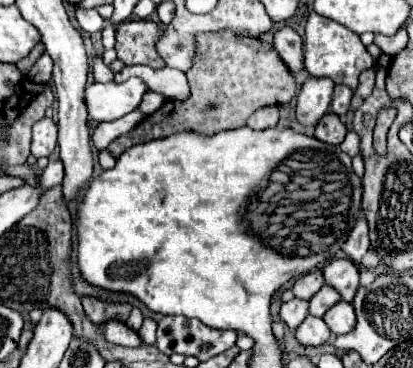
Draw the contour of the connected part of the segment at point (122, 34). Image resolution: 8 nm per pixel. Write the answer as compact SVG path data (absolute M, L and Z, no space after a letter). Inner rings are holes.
M124 20L116 26L116 52L126 64L146 64L150 68L164 68L156 54L156 24L152 20Z

